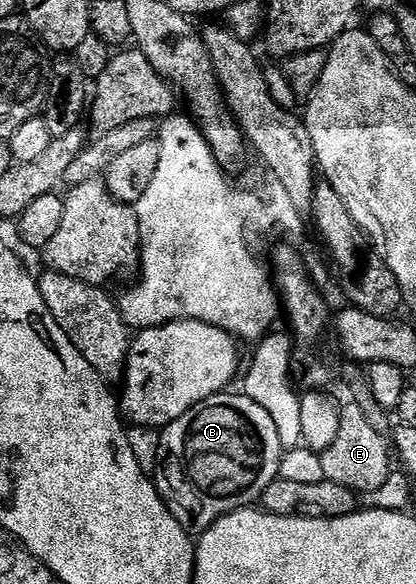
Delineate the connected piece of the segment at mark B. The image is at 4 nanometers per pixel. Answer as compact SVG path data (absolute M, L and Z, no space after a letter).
M244 393L231 394L211 395L205 401L193 405L193 409L177 417L177 421L161 431L153 482L159 496L163 498L163 504L188 533L208 531L223 515L228 515L231 511L241 511L262 500L263 490L279 478L279 462L284 447L273 418Z

